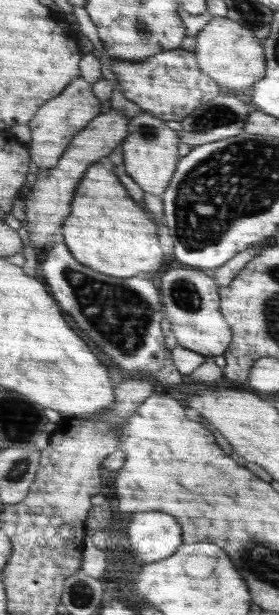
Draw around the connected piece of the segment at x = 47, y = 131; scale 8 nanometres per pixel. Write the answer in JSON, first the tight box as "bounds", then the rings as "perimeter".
{"bounds":[28,76,103,171],"perimeter":[[[79,76],[71,80],[65,91],[39,107],[29,123],[31,142],[28,144],[31,158],[39,171],[50,171],[58,163],[59,157],[65,153],[65,148],[71,144],[73,136],[83,131],[94,117],[103,112],[101,105],[101,101],[93,95],[92,84]]]}

